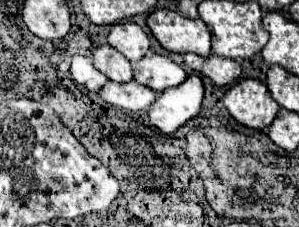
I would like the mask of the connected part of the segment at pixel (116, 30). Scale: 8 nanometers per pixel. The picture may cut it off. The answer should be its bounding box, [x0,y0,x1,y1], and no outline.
[107,20,151,62]

